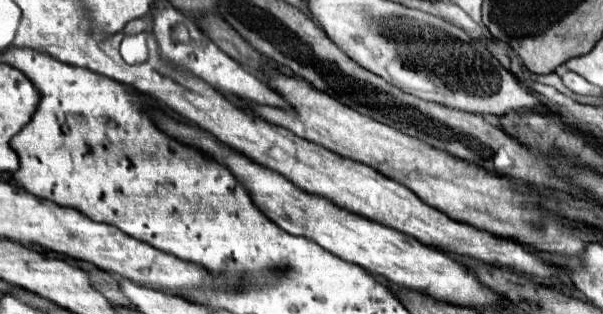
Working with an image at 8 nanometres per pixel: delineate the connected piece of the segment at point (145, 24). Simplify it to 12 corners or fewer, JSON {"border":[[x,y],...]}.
{"border":[[151,16],[131,20],[125,26],[127,34],[149,30],[153,26]]}

